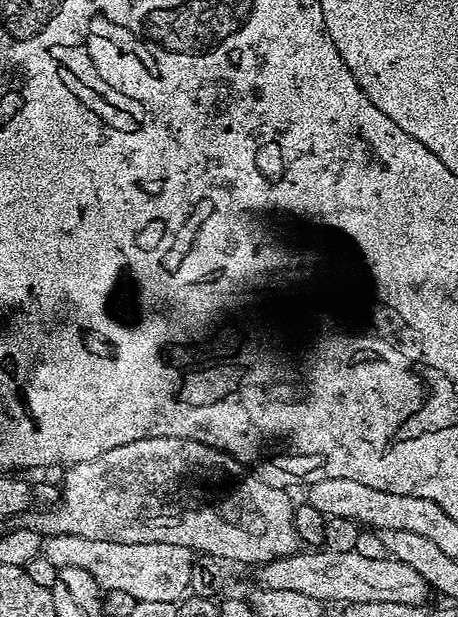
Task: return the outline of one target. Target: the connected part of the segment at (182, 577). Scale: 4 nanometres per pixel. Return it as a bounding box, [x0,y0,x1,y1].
[42,534,194,601]

